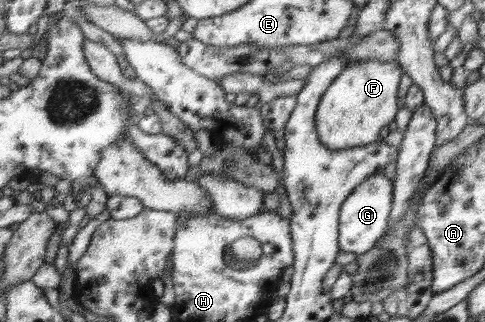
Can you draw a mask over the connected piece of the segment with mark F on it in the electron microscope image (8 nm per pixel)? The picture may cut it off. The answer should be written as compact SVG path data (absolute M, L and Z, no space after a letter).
M365 59L345 66L320 97L315 114L319 141L334 150L372 144L399 111L397 87L401 75L396 61Z

